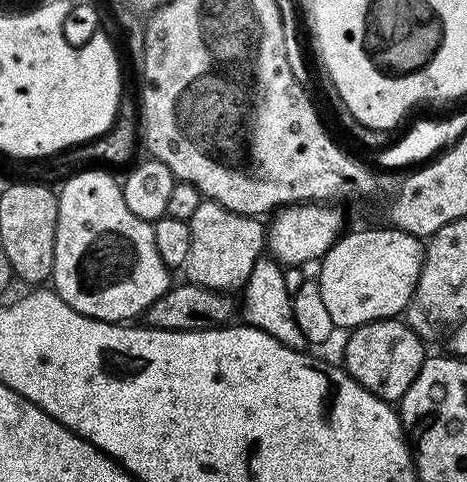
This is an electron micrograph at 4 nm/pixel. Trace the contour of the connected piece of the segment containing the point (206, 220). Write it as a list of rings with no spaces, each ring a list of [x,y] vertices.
[[[205,199],[202,200],[195,215],[191,215],[189,226],[191,227],[191,252],[187,255],[183,273],[194,285],[201,285],[205,289],[215,289],[223,294],[228,294],[233,289],[244,290],[248,283],[248,277],[252,273],[257,260],[266,252],[266,226],[260,225],[257,217],[244,217],[242,213],[231,211],[219,203]]]

